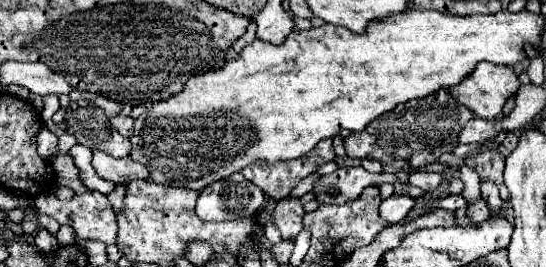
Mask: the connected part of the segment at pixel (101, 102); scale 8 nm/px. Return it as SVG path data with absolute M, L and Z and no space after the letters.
M93 95L91 101L93 101L97 107L101 107L101 109L107 113L107 117L115 117L115 115L121 113L121 109L123 109L121 103L115 103L115 101L105 99L105 97L99 97L99 95Z

